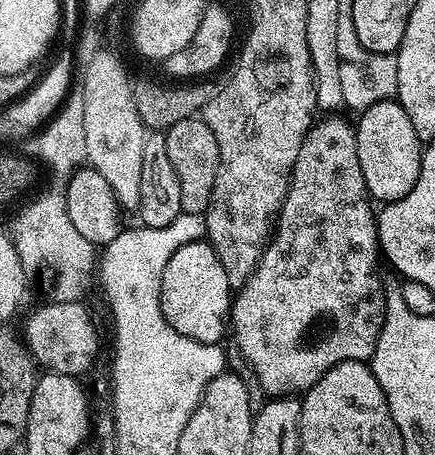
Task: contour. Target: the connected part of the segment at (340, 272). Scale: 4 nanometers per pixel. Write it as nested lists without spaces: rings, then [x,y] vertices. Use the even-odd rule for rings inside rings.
[[[327,120],[323,123],[312,125],[307,139],[301,144],[301,152],[297,152],[297,164],[291,173],[291,183],[287,189],[287,198],[283,201],[283,209],[277,215],[275,233],[267,243],[262,256],[259,258],[259,266],[254,270],[250,279],[243,288],[234,295],[230,325],[235,330],[235,342],[244,358],[251,364],[250,369],[259,384],[263,386],[268,396],[299,396],[310,386],[317,384],[329,368],[333,368],[342,362],[367,362],[373,356],[377,336],[383,329],[383,309],[387,306],[385,286],[379,283],[379,274],[375,271],[375,265],[381,262],[379,248],[379,228],[377,214],[373,207],[372,199],[367,192],[365,176],[361,176],[361,160],[357,160],[357,140],[355,139],[355,127],[349,121]]]

